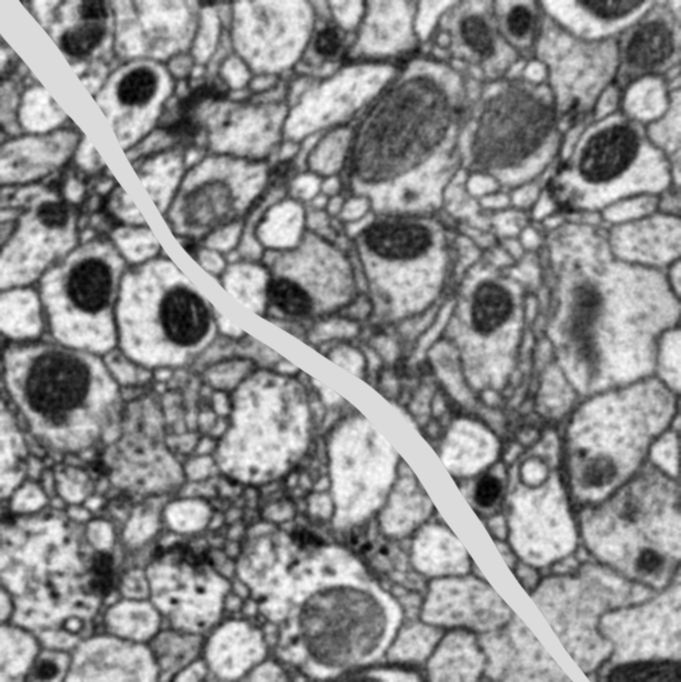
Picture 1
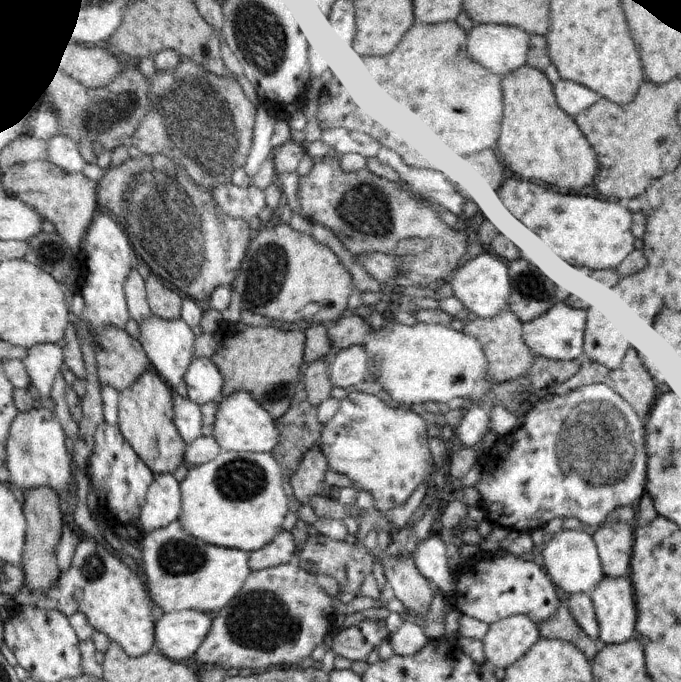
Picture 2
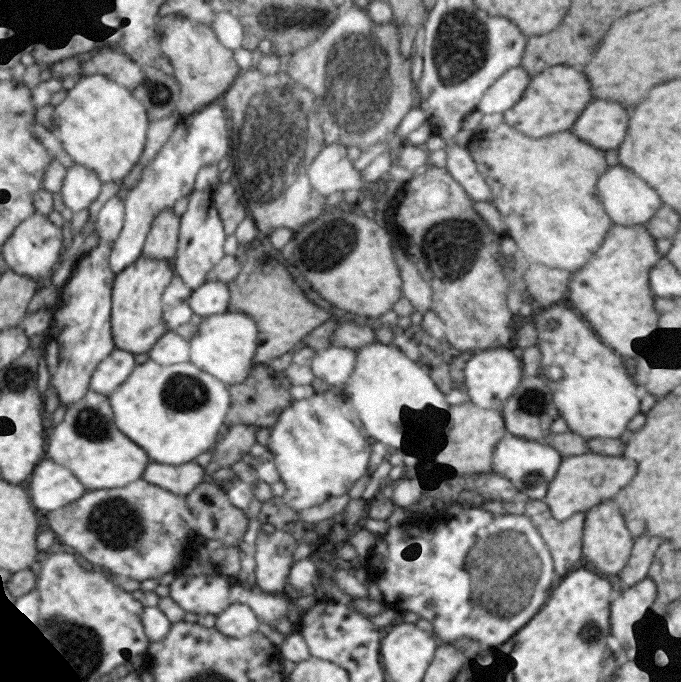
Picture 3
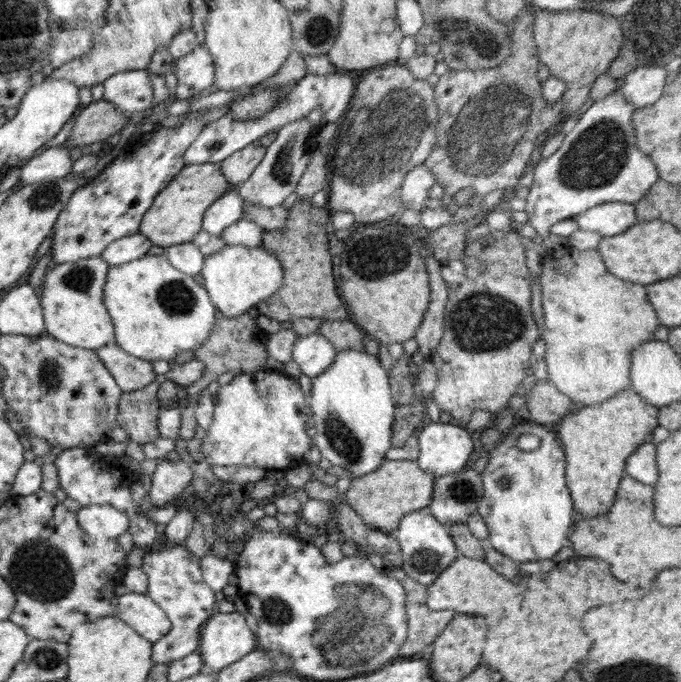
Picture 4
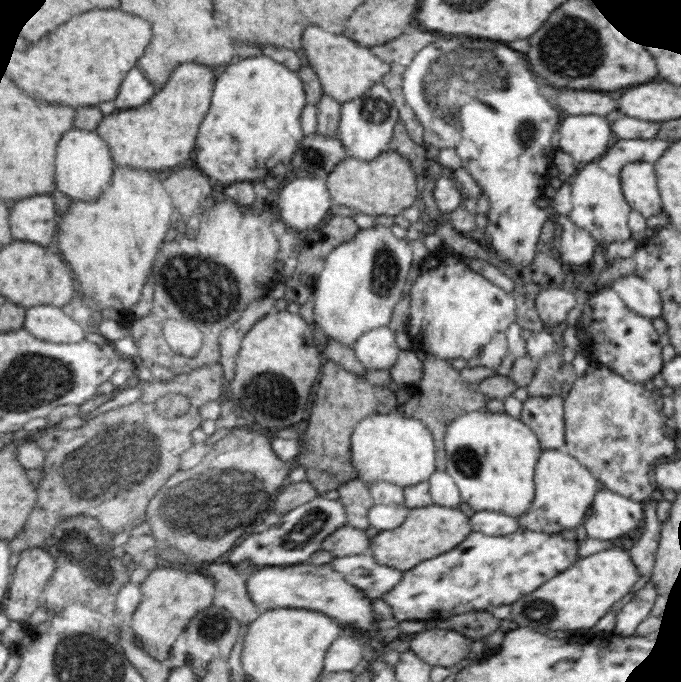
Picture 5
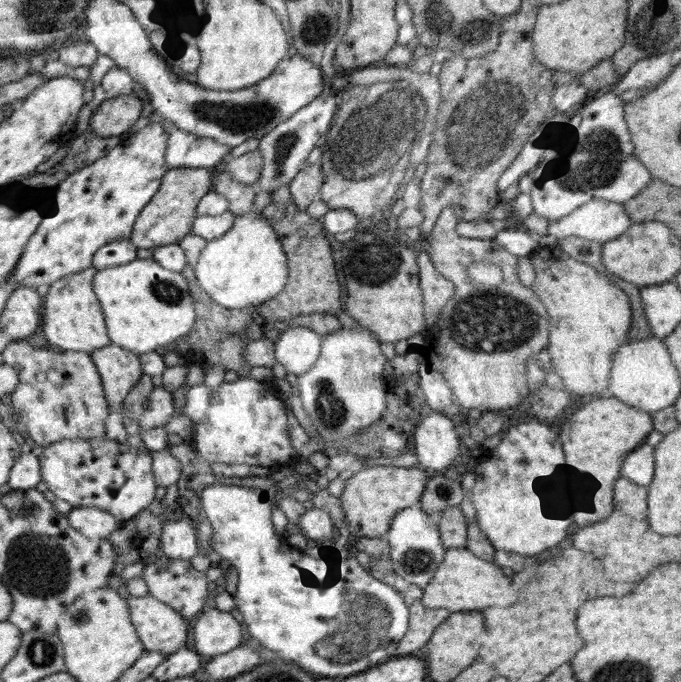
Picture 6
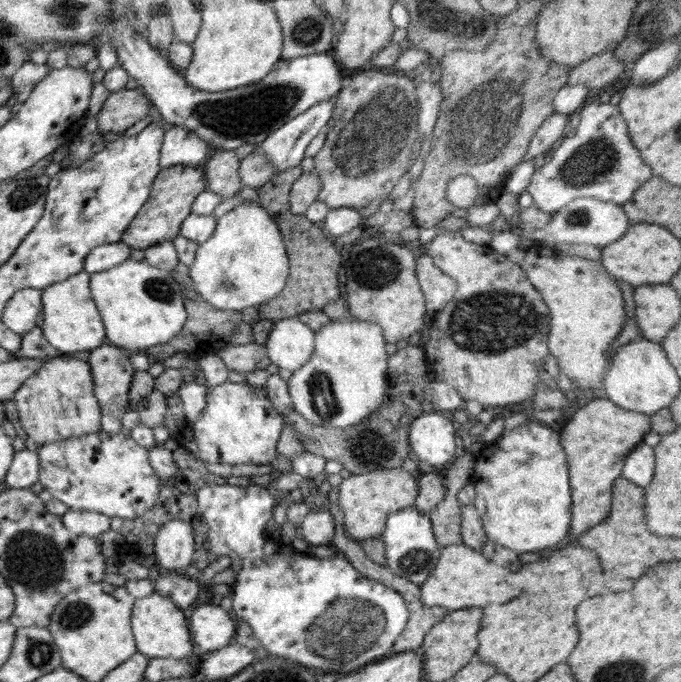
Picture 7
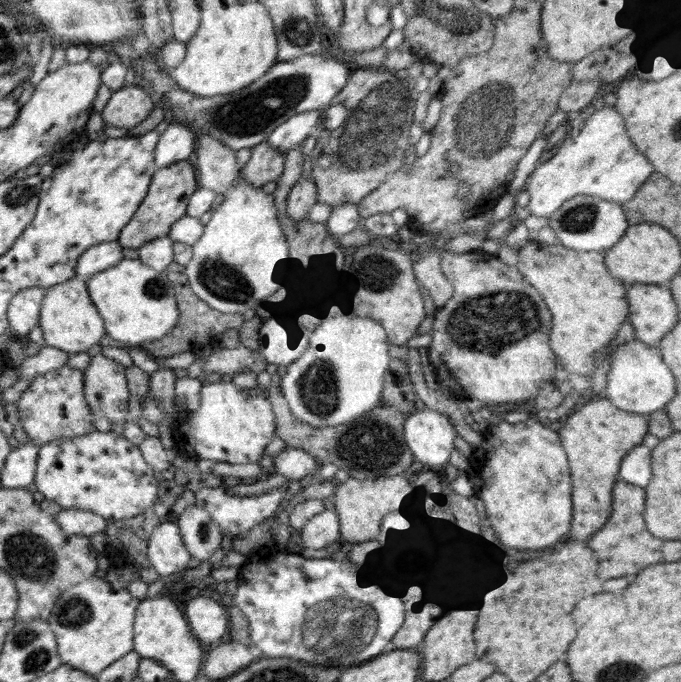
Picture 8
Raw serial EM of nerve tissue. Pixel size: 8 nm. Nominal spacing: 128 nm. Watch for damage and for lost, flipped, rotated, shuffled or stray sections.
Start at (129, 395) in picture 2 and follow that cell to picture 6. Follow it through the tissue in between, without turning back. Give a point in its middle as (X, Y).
(168, 219)

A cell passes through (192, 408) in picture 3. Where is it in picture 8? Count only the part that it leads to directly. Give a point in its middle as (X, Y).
(137, 304)

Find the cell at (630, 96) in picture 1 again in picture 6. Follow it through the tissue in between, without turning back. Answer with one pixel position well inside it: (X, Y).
(648, 73)

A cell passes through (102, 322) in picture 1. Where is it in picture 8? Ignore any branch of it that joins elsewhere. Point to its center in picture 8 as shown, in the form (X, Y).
(70, 322)

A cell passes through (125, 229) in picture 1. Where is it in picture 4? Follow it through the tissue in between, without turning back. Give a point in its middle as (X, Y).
(121, 251)

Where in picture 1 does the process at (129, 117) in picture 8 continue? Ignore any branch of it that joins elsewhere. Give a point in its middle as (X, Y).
(26, 158)

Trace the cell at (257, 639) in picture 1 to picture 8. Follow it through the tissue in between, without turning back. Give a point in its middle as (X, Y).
(210, 621)

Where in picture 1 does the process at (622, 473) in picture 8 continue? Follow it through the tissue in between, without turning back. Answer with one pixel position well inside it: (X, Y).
(666, 452)

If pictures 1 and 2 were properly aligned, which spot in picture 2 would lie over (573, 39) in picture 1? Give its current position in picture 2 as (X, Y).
(143, 20)

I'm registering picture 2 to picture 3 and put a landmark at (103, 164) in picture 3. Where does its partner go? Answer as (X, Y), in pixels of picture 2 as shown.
(42, 337)

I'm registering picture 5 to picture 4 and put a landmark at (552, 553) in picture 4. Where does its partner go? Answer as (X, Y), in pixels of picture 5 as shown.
(254, 54)

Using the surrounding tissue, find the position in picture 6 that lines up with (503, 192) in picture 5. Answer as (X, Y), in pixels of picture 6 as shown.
(267, 549)

